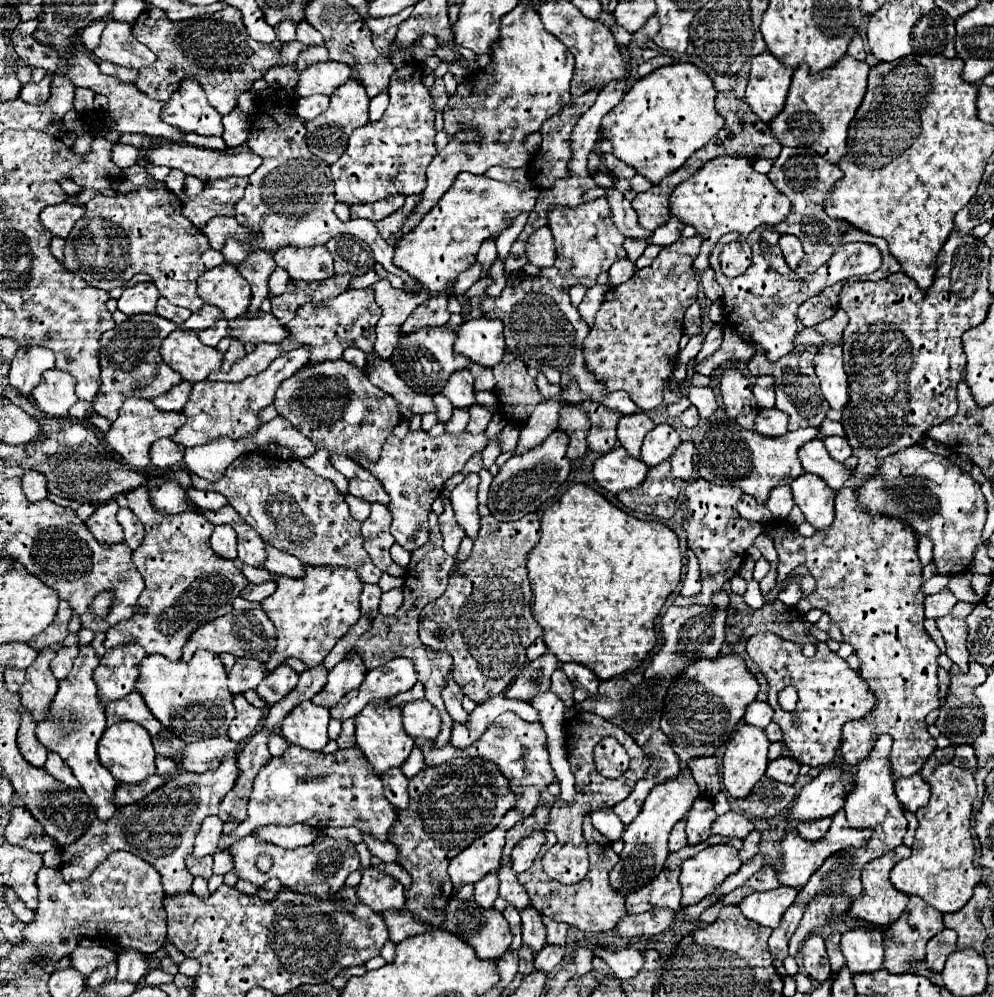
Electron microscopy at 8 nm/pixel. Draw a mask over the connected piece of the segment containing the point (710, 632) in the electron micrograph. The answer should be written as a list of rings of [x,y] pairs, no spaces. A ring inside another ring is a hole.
[[[670,605],[668,611],[662,617],[662,633],[664,641],[658,649],[658,653],[644,665],[640,671],[630,671],[620,677],[602,681],[598,687],[598,693],[584,699],[580,705],[576,705],[576,711],[590,711],[596,713],[614,725],[622,727],[634,741],[642,741],[642,749],[650,759],[648,773],[636,783],[630,797],[620,801],[620,805],[614,807],[614,813],[620,817],[624,825],[630,825],[636,815],[642,809],[642,803],[646,801],[648,793],[656,783],[674,779],[678,771],[678,757],[672,753],[668,737],[660,731],[660,707],[662,699],[668,691],[668,685],[682,669],[684,665],[690,665],[690,661],[696,661],[700,657],[718,657],[720,647],[724,643],[724,625],[726,625],[726,611],[718,609],[716,605],[688,605],[688,607],[676,607]],[[660,687],[664,687],[660,691]],[[646,741],[646,743],[644,743]]]

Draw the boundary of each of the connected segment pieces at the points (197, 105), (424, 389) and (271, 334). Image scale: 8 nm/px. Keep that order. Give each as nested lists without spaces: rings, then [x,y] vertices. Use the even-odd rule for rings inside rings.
[[[194,77],[180,81],[174,95],[164,103],[160,117],[164,123],[182,133],[220,137],[224,131],[220,113],[208,103],[200,83]]]
[[[432,327],[432,329],[418,329],[408,333],[406,337],[400,337],[394,355],[390,357],[396,373],[412,387],[416,393],[428,393],[436,395],[442,391],[444,383],[454,371],[466,369],[470,365],[468,357],[454,353],[452,345],[456,341],[456,331],[450,327]]]
[[[256,311],[254,317],[240,315],[228,323],[228,335],[242,343],[278,343],[282,341],[288,331],[278,323],[272,313]]]

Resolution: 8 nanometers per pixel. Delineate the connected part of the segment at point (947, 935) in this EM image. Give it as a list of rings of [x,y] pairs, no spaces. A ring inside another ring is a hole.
[[[944,929],[927,943],[925,958],[928,968],[934,972],[942,972],[946,957],[952,951],[956,951],[956,931]]]

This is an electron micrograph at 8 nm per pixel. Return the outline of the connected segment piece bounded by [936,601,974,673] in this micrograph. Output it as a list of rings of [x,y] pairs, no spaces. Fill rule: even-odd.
[[[958,601],[954,605],[954,609],[946,615],[936,619],[938,629],[946,641],[946,655],[966,673],[968,671],[968,661],[970,661],[970,653],[966,647],[966,635],[968,635],[968,625],[966,625],[966,617],[974,611],[972,603],[962,603]]]

